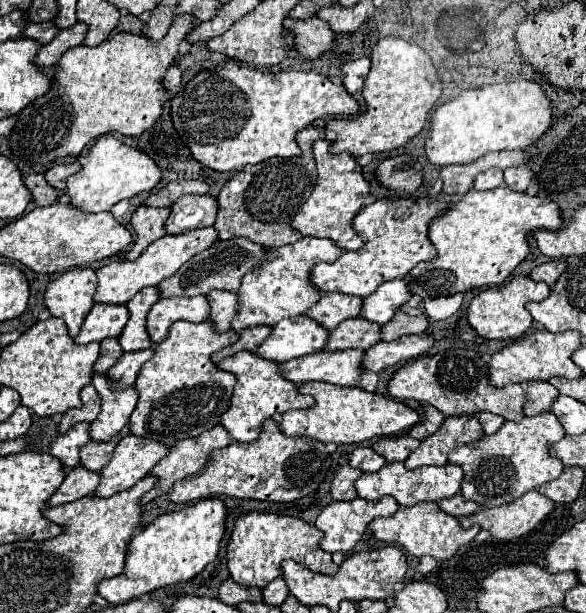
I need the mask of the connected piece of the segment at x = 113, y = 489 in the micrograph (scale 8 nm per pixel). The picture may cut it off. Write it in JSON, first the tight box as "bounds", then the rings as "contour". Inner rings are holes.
{"bounds":[96,437,170,497],"contour":[[[124,437],[116,445],[110,463],[100,471],[102,481],[96,489],[96,495],[108,497],[124,489],[130,489],[136,481],[148,475],[154,469],[154,465],[158,465],[158,461],[168,455],[168,451],[170,449],[164,443],[146,437]]]}

